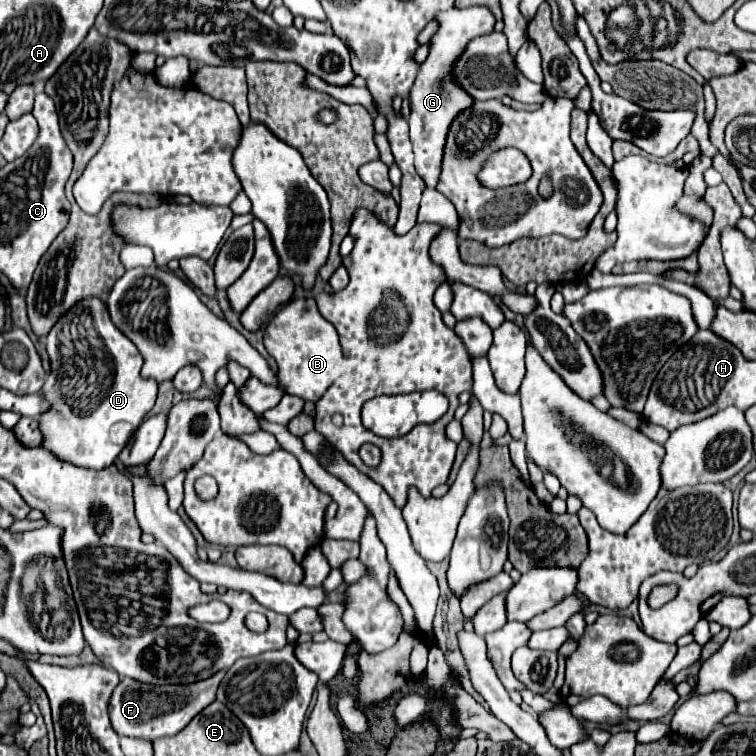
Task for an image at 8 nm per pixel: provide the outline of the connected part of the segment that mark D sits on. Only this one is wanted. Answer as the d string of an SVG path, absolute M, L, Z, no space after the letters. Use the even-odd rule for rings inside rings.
M82 300L76 304L46 336L50 372L42 386L42 398L50 408L38 418L42 448L74 466L104 470L114 464L126 442L116 444L110 438L114 424L126 422L134 430L152 410L158 384L142 380L142 356L114 324L100 300Z

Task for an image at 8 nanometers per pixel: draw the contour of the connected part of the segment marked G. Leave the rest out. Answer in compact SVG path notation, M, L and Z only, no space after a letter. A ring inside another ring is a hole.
M450 8L444 12L436 12L436 18L440 22L440 30L432 36L432 48L428 58L420 64L420 72L416 76L414 88L410 90L410 140L414 148L414 164L418 176L426 182L428 188L434 188L438 184L440 176L440 164L442 164L442 150L446 142L446 128L450 128L450 120L458 116L462 108L470 106L470 96L458 88L458 84L452 84L450 68L452 62L458 58L458 52L474 38L482 34L490 34L494 30L494 16L488 12L488 8Z

